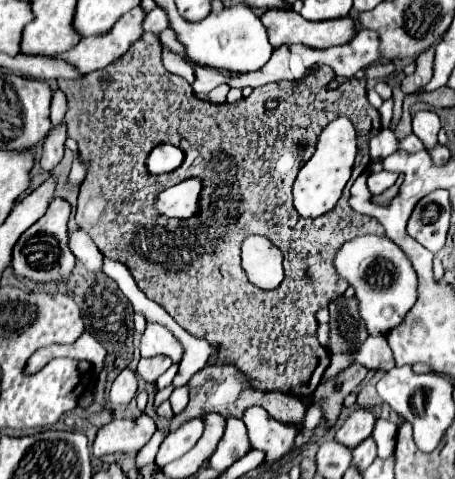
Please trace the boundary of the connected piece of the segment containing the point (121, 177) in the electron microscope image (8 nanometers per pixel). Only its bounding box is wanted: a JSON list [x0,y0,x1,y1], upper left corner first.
[58,33,384,397]

